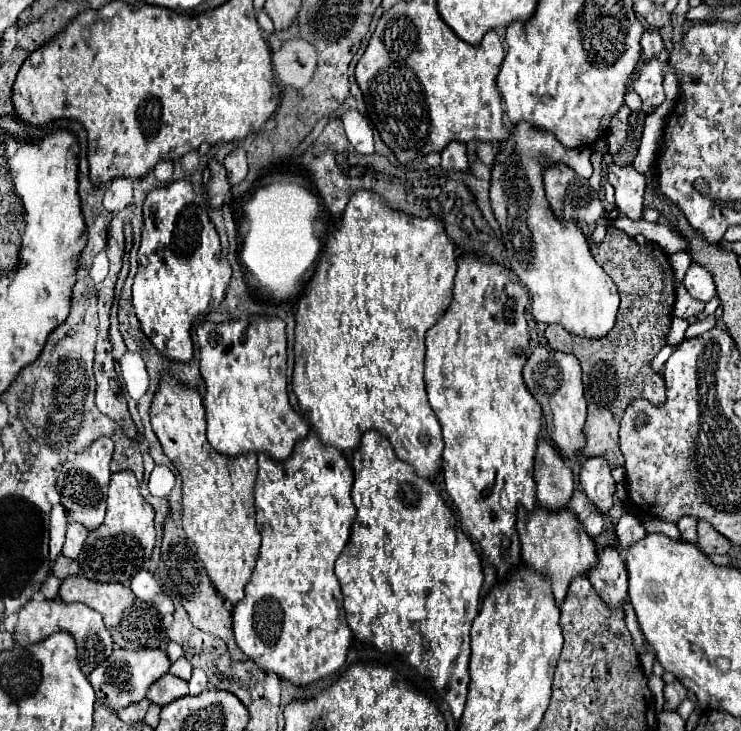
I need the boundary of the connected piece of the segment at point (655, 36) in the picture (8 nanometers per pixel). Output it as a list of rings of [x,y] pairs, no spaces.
[[[644,30],[642,38],[640,38],[640,44],[642,44],[642,58],[644,60],[652,58],[656,52],[660,52],[664,48],[662,36],[656,30]]]

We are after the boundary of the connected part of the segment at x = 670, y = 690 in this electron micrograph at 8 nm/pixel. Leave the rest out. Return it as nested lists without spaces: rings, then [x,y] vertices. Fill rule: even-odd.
[[[678,680],[664,684],[664,698],[666,698],[664,706],[666,706],[666,710],[676,710],[678,704],[686,698],[686,694],[688,694],[688,690]]]

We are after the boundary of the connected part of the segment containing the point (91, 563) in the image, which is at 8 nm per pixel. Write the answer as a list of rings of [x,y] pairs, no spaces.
[[[120,470],[112,474],[108,486],[108,510],[104,524],[92,530],[78,556],[80,572],[94,582],[120,582],[124,586],[142,570],[154,550],[154,508],[138,492],[138,480],[132,472]]]

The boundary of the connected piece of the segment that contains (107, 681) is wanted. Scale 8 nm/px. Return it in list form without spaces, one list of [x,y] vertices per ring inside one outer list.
[[[116,648],[110,654],[110,658],[102,662],[102,666],[98,666],[96,670],[90,672],[88,680],[90,680],[90,684],[92,684],[92,688],[94,688],[96,696],[98,696],[98,700],[108,710],[114,710],[114,714],[116,714],[124,706],[130,706],[130,704],[136,704],[136,702],[144,700],[148,688],[158,678],[162,678],[168,672],[168,668],[170,668],[170,660],[158,648],[154,648],[154,650],[136,650],[136,652]]]

